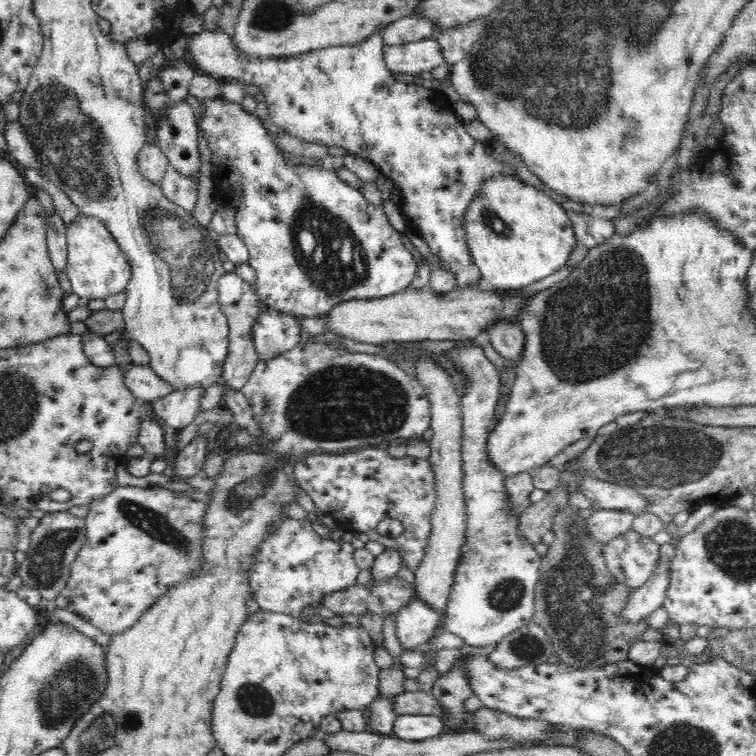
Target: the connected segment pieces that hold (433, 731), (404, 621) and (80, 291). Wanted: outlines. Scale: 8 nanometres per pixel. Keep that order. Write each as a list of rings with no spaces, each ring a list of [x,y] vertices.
[[[398,715],[393,722],[392,735],[402,740],[419,741],[444,732],[442,718],[432,715]]]
[[[417,596],[396,612],[394,620],[400,645],[404,651],[412,651],[434,637],[435,628],[443,624],[444,616]]]
[[[79,214],[74,222],[67,224],[66,238],[66,273],[74,293],[80,297],[88,296],[92,300],[105,300],[108,296],[125,290],[131,279],[130,263],[99,218]]]

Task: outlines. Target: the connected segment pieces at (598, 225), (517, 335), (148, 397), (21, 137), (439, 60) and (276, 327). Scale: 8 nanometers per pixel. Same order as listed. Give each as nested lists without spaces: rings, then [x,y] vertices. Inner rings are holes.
[[[566,211],[572,227],[576,233],[579,246],[586,246],[591,249],[594,246],[604,244],[608,238],[612,238],[616,233],[612,220],[586,215],[584,213]]]
[[[516,319],[494,322],[486,331],[485,337],[502,358],[516,363],[519,362],[520,356],[524,352],[526,337]]]
[[[150,365],[120,366],[121,373],[124,374],[126,387],[147,402],[162,398],[172,392],[172,385],[168,381],[156,376]]]
[[[7,121],[4,127],[4,137],[8,152],[10,152],[13,161],[21,167],[32,167],[42,173],[45,170],[44,162],[36,157],[34,145],[26,136],[25,130],[19,121]]]
[[[436,36],[400,46],[384,46],[384,63],[390,73],[419,76],[446,64]]]
[[[267,309],[261,312],[252,326],[252,339],[258,360],[274,358],[284,351],[292,350],[301,341],[303,328],[296,315]]]

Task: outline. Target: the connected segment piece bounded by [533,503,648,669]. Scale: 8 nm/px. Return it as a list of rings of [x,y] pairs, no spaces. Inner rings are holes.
[[[568,506],[556,511],[552,531],[555,541],[540,565],[540,580],[534,590],[533,621],[544,628],[554,646],[559,663],[580,668],[600,668],[629,660],[632,644],[648,630],[646,617],[637,623],[622,619],[622,610],[631,589],[613,578],[603,556],[603,544],[597,542],[581,518],[580,508]]]

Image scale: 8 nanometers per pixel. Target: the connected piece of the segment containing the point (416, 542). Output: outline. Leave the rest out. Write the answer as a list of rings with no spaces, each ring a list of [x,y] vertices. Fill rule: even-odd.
[[[370,447],[367,449],[354,449],[346,453],[321,453],[310,455],[295,464],[292,475],[295,477],[297,484],[310,496],[316,507],[324,512],[324,515],[332,516],[335,519],[336,528],[342,529],[347,534],[351,535],[366,533],[366,535],[370,537],[370,541],[376,541],[384,545],[386,549],[392,548],[393,550],[398,550],[403,554],[402,566],[408,566],[408,568],[416,574],[416,570],[420,568],[419,565],[422,564],[422,560],[424,560],[424,554],[426,554],[426,548],[428,548],[428,536],[430,536],[430,532],[432,532],[432,511],[434,511],[435,503],[435,478],[431,469],[431,462],[428,459],[409,457],[408,455],[395,458],[386,451],[386,447]],[[386,518],[396,519],[402,522],[404,532],[397,538],[384,537],[382,534],[378,534],[377,526]]]

